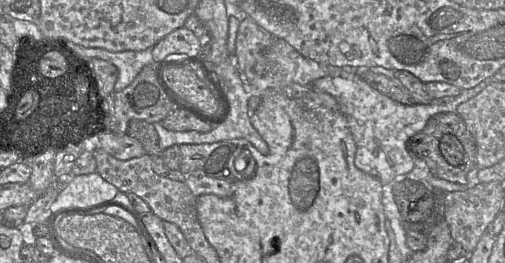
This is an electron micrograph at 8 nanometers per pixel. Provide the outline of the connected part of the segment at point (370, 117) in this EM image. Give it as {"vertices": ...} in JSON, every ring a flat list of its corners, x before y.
{"vertices":[[334,70,331,74,315,80,312,87,331,95,338,103,340,112,345,115,355,144,355,165,358,169,375,176,385,185,397,175,412,170,413,152,407,148,407,141,420,132,428,120,439,113,456,112,457,107,479,94,489,82,463,89,447,105,402,104,371,87,360,76,344,70]]}

